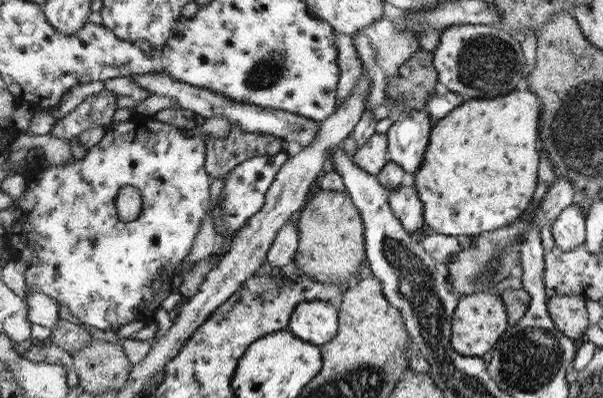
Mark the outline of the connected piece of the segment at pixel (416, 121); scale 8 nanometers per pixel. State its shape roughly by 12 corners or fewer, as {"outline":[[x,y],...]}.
{"outline":[[426,110],[395,114],[388,160],[414,176],[432,130]]}

